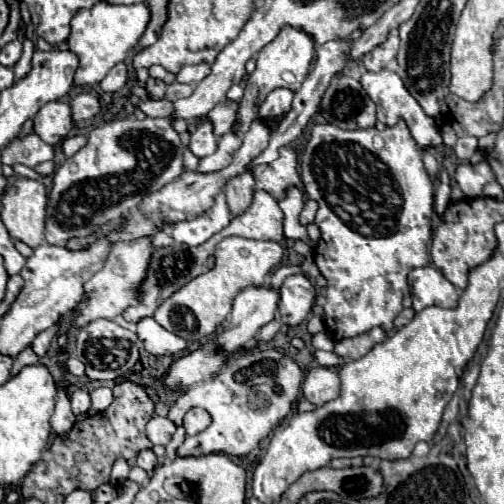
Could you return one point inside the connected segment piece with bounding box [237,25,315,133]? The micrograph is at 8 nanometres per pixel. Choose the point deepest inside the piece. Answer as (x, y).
(285, 62)

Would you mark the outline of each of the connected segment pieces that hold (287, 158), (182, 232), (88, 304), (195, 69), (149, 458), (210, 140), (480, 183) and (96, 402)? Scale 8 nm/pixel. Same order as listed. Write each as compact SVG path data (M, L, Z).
M281 147L279 157L273 163L251 167L251 173L255 177L255 189L267 191L275 199L281 199L291 185L303 191L303 181L297 171L297 153L289 147Z
M223 193L217 195L217 203L211 207L211 211L203 213L201 217L193 219L193 221L183 221L177 223L173 227L171 237L177 243L185 243L185 245L201 245L205 243L211 235L215 235L217 231L221 231L223 227L227 227L231 221L231 213L227 211L227 203L223 199Z
M151 237L137 239L135 243L115 243L111 247L105 267L85 283L85 293L89 293L89 297L77 305L77 309L81 313L75 315L75 319L73 319L73 333L77 333L79 327L85 327L93 319L99 319L99 317L113 319L113 317L121 315L131 303L135 303L137 289L139 289L139 283L143 281L151 251L153 251Z
M185 65L177 73L177 81L179 83L199 83L201 79L207 77L209 65Z
M143 449L143 451L137 455L137 465L139 465L141 469L145 469L147 473L151 473L153 467L157 465L157 457L155 457L155 453L153 453L151 449Z
M203 123L201 127L197 127L191 133L191 143L189 149L197 155L197 157L205 157L217 151L217 135L213 133L213 125L211 123Z
M485 161L471 165L471 163L461 163L455 171L455 181L459 189L465 193L465 197L481 197L485 183L493 181L495 175L491 175L491 167L487 167Z
M99 387L99 389L93 389L91 391L91 409L89 409L89 415L95 415L99 411L105 411L113 401L113 393L109 387Z

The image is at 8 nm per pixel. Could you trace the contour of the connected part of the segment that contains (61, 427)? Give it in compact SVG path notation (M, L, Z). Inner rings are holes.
M61 389L59 395L57 395L57 405L55 405L55 413L51 417L51 429L53 433L57 435L63 435L63 431L69 431L75 423L75 415L71 411L71 405L69 405L69 399L65 395L65 391Z

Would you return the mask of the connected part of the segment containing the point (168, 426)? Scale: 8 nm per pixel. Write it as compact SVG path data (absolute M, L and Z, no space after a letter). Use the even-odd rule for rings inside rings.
M153 417L147 423L147 437L153 445L167 445L175 433L175 425L167 417Z

